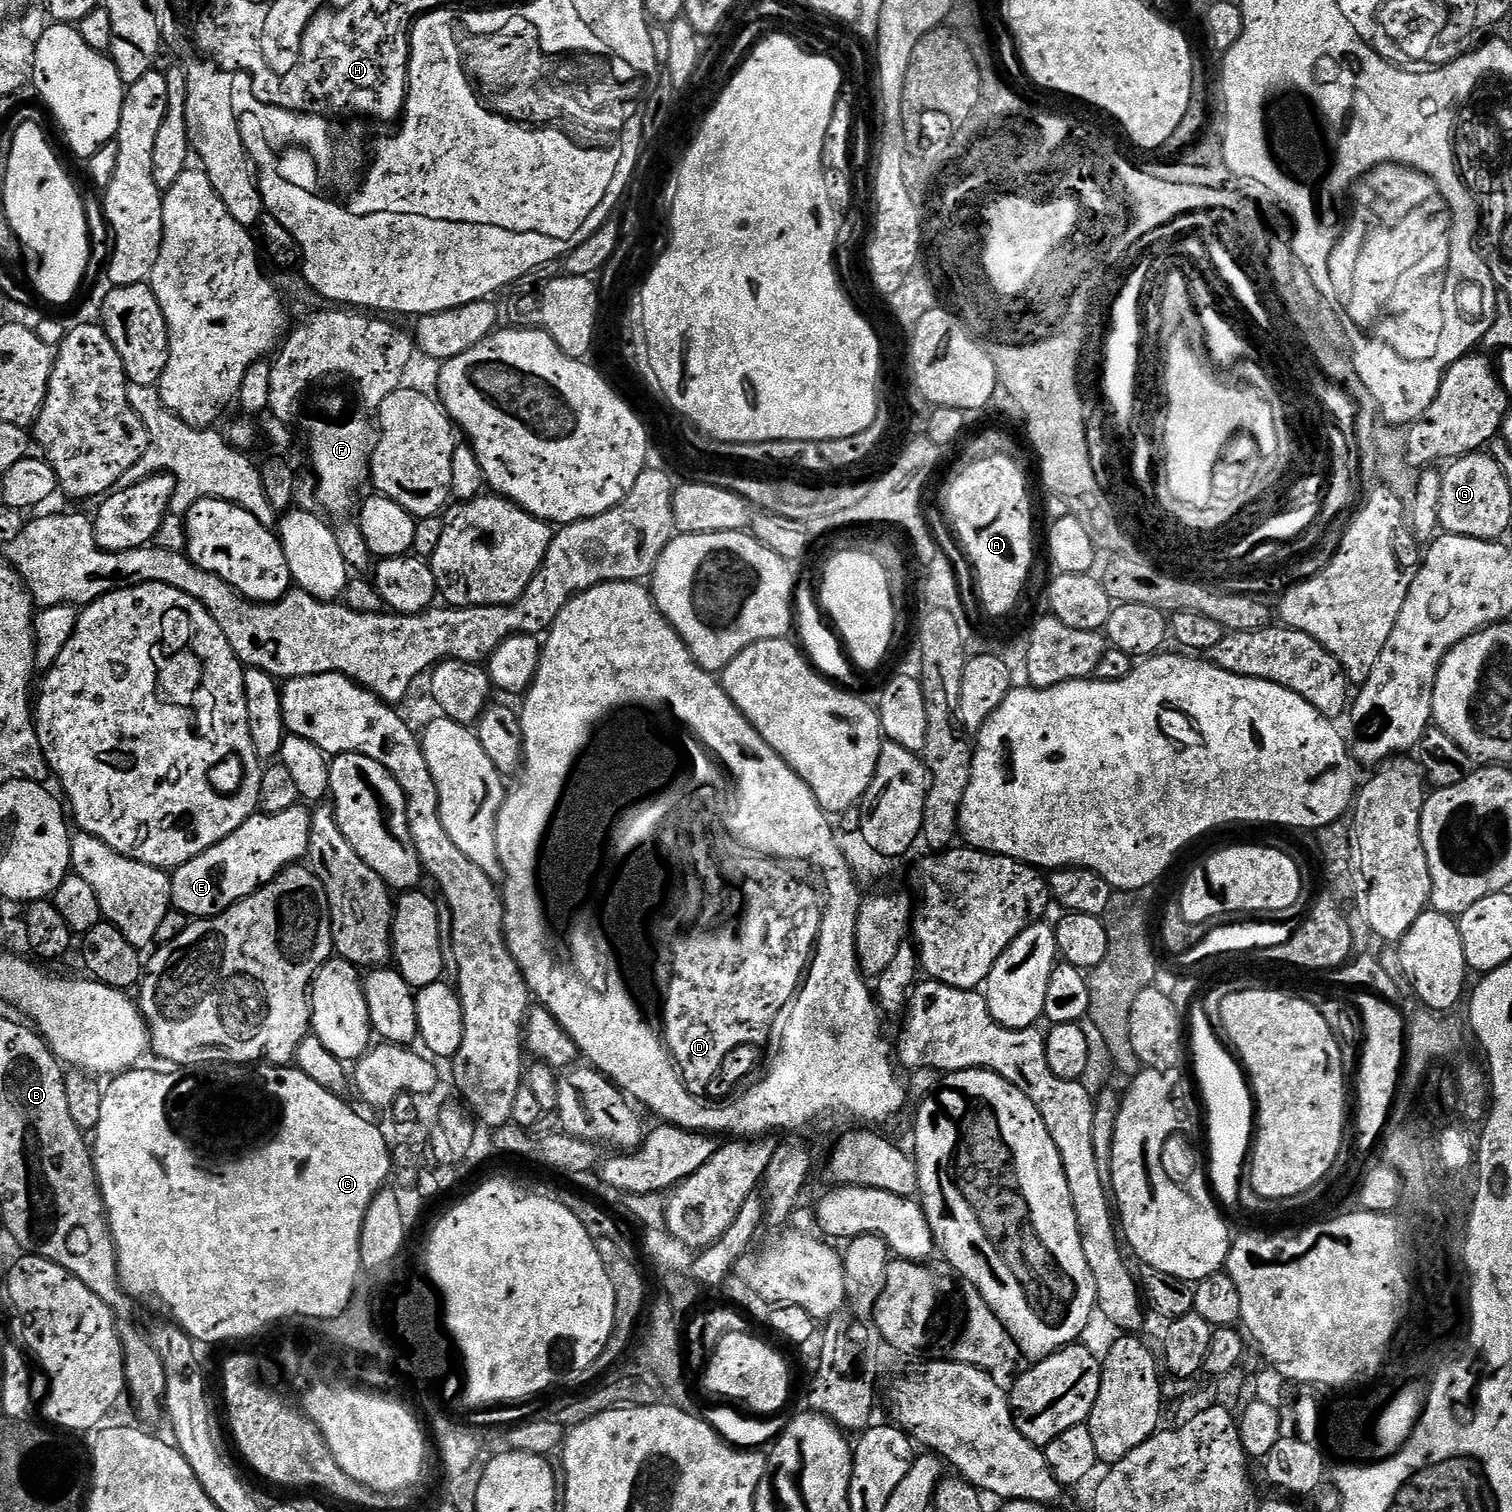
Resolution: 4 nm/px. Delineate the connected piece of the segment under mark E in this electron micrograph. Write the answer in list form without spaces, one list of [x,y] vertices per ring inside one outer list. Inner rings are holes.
[[[297,806],[290,810],[282,810],[282,814],[257,814],[251,816],[234,834],[222,838],[210,850],[190,858],[180,868],[171,873],[172,878],[172,908],[184,913],[189,918],[207,918],[216,916],[219,912],[225,912],[231,904],[237,904],[245,900],[247,896],[253,896],[255,892],[265,886],[285,868],[303,861],[308,855],[308,843],[310,842],[311,811],[307,807]]]

